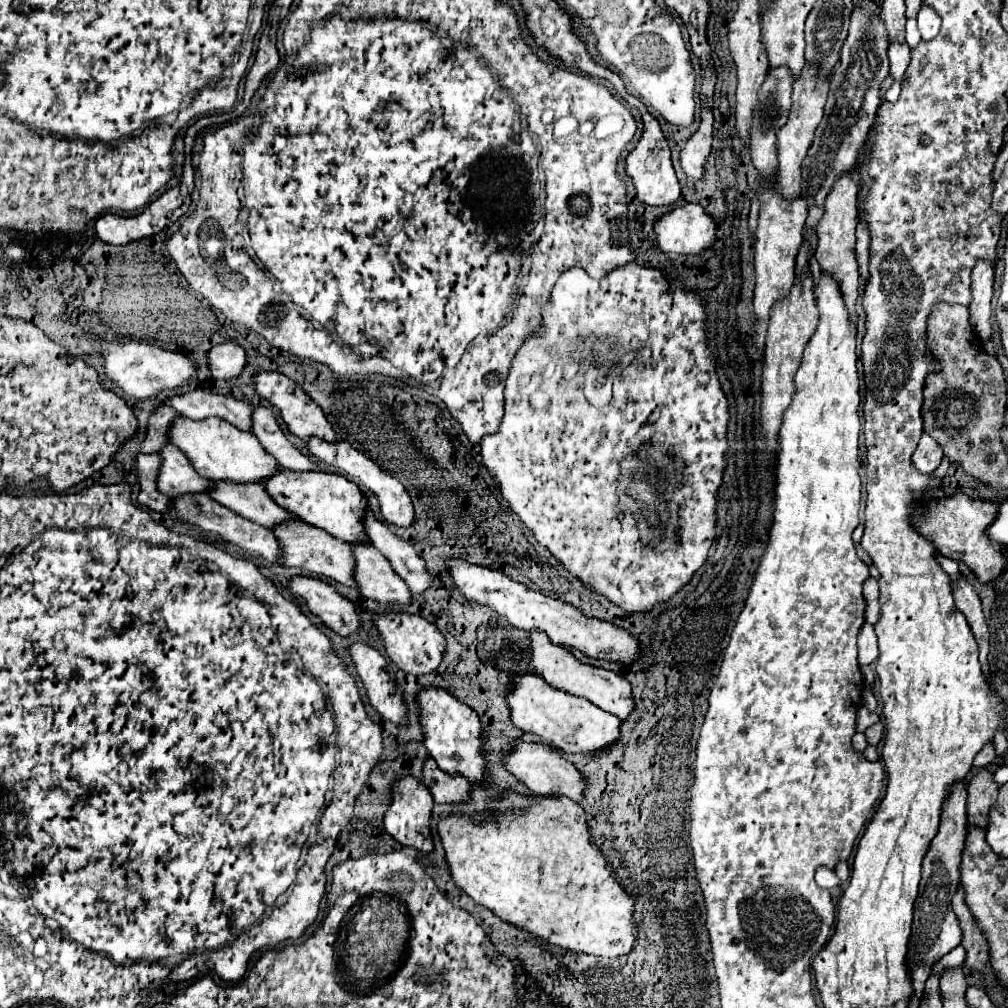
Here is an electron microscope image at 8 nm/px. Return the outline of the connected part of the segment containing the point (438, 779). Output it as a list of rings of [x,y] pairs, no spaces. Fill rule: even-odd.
[[[433,757],[423,763],[423,783],[431,791],[435,803],[459,803],[469,795],[469,781],[463,775],[449,775],[435,765]]]

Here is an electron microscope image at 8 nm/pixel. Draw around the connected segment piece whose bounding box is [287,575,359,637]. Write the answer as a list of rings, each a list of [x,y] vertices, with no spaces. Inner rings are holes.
[[[291,577],[287,589],[305,599],[309,611],[323,619],[323,623],[335,633],[347,637],[359,629],[359,617],[355,615],[353,605],[341,597],[329,583],[311,577]]]

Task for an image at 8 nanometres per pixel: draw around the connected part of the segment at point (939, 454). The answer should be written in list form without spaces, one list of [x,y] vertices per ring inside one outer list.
[[[923,433],[915,453],[913,453],[913,467],[925,475],[933,473],[937,469],[937,465],[943,459],[943,451],[937,445],[935,439],[931,439],[927,433]]]

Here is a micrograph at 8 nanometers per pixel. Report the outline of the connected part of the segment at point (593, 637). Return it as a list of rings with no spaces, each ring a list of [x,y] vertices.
[[[455,557],[449,559],[447,571],[449,571],[451,579],[455,581],[455,587],[465,595],[467,601],[491,607],[499,615],[507,617],[507,621],[517,629],[527,629],[527,631],[539,629],[539,631],[547,633],[547,637],[553,643],[559,643],[563,647],[575,647],[589,657],[621,661],[625,665],[631,663],[631,659],[639,651],[637,639],[633,635],[629,635],[627,631],[617,629],[611,623],[605,623],[605,621],[599,621],[599,619],[593,619],[593,617],[585,617],[575,607],[571,607],[563,601],[545,597],[541,593],[535,593],[535,591],[527,589],[525,585],[511,581],[501,571],[487,569],[483,565],[473,565],[473,563],[467,563],[463,559],[455,559]]]

